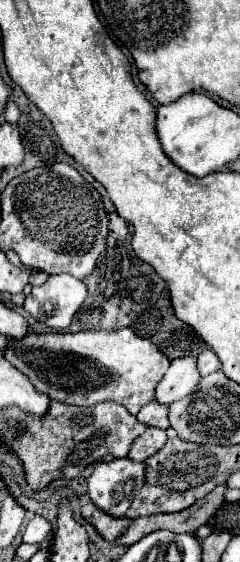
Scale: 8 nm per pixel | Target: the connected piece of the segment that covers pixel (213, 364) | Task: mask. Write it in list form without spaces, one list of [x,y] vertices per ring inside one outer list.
[[[205,349],[205,351],[197,357],[197,369],[199,369],[201,375],[209,375],[211,371],[215,371],[215,369],[219,369],[219,367],[221,367],[221,363],[219,363],[217,355],[215,355],[211,349]]]

